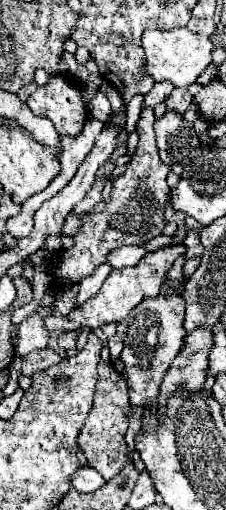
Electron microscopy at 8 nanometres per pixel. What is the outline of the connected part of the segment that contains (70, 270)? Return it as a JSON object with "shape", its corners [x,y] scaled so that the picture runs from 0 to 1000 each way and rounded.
{"shape":[[[628,212],[619,239],[602,255],[619,259],[619,278],[611,290],[566,318],[549,341],[531,341],[504,353],[496,384],[469,400],[469,412],[451,416],[407,416],[407,420],[363,420],[363,443],[327,455],[327,482],[301,490],[274,490],[248,510],[230,510],[230,545],[248,557],[345,557],[381,541],[398,541],[442,518],[469,514],[469,498],[496,486],[531,482],[619,482],[628,475],[655,475],[690,467],[717,447],[726,447],[726,400],[735,384],[752,376],[735,361],[735,345],[752,329],[708,318],[699,310],[699,290],[690,290],[690,271],[681,271],[681,220],[664,212]]]}

